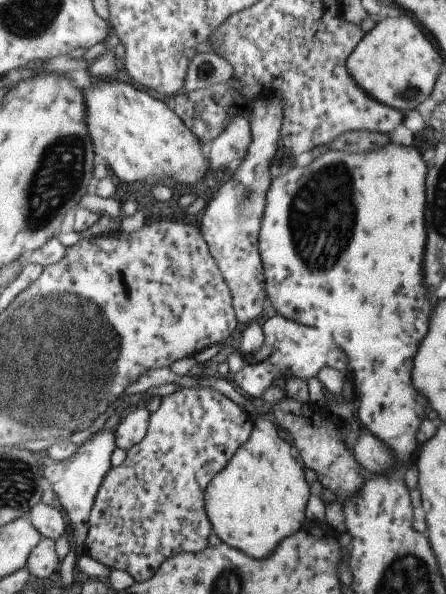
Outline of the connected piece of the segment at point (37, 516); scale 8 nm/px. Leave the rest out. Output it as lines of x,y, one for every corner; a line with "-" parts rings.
39,501
27,511
26,516
41,538
56,540
59,535
67,531
63,511
57,511
51,505

